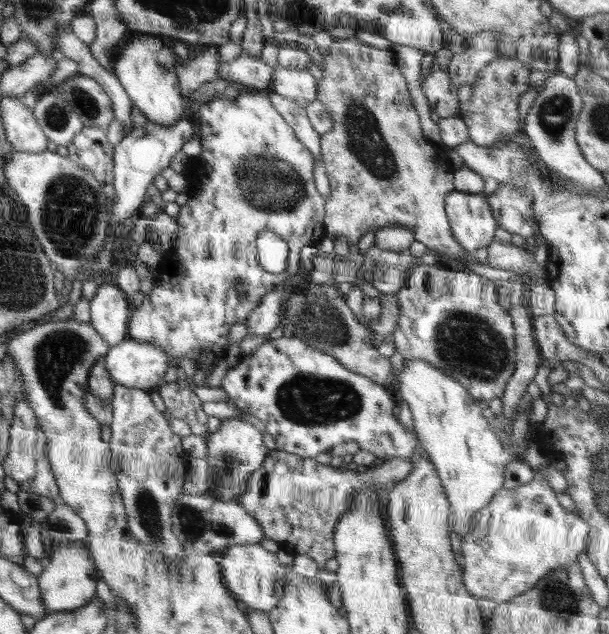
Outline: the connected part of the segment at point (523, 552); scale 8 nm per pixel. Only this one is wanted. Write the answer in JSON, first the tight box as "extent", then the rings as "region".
{"extent":[461,478,588,604],"region":[[[533,478],[528,484],[516,488],[502,487],[473,516],[471,529],[461,538],[461,568],[465,589],[477,598],[488,598],[499,604],[508,602],[532,588],[542,576],[557,568],[578,563],[578,554],[587,549],[588,537],[588,523],[560,505],[556,492],[546,481]]]}

